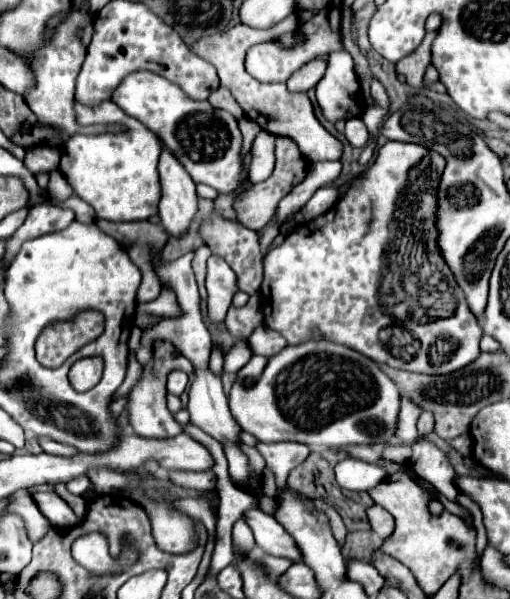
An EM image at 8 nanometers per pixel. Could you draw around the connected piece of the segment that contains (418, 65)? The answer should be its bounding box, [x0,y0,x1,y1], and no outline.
[396,31,438,89]

